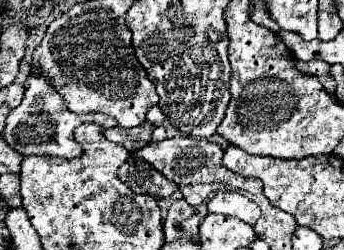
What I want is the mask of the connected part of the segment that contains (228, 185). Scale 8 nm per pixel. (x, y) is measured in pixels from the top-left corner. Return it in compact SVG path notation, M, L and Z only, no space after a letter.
M174 136L174 138L162 140L162 142L152 142L132 154L132 158L148 162L168 180L176 182L180 186L180 192L184 194L184 200L192 206L198 206L204 200L210 200L220 190L238 190L238 192L246 192L246 194L262 192L262 182L258 178L236 176L222 164L222 156L224 156L224 150L220 144L190 138L190 136Z

